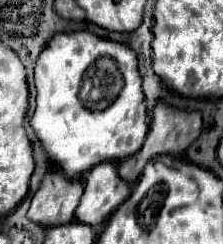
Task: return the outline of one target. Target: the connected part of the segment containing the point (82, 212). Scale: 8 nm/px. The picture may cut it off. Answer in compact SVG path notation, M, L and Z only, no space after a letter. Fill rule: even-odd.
M102 161L84 177L84 195L76 209L76 219L88 225L106 221L130 195L130 185L118 175L116 163Z

